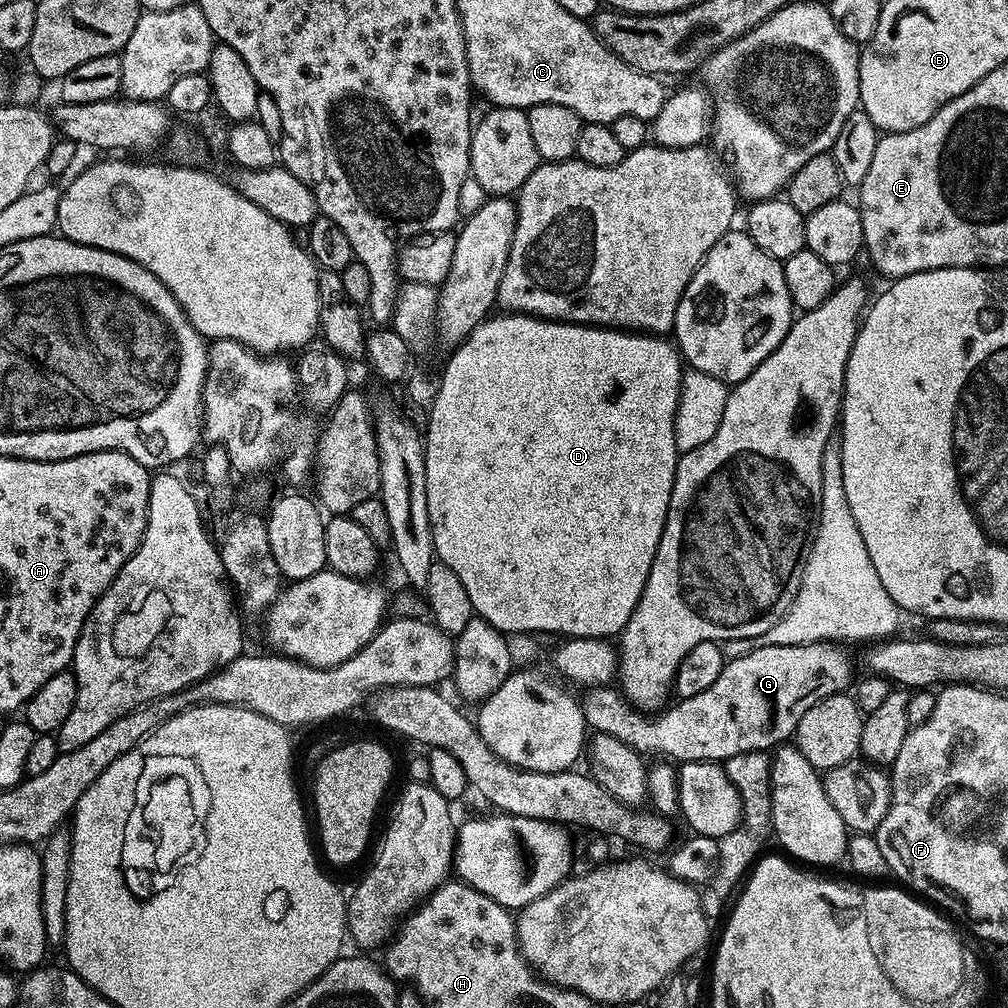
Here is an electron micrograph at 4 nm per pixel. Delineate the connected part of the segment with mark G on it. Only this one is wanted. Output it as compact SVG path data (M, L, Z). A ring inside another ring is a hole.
M825 642L802 646L762 646L758 650L750 650L750 654L742 654L727 661L722 674L718 674L718 678L714 678L706 690L677 699L673 708L665 707L659 714L645 714L633 708L619 687L592 686L582 696L584 722L592 732L610 734L626 742L626 746L636 752L649 757L665 756L668 762L723 762L734 758L734 754L772 750L795 737L798 722L802 722L802 714L806 714L814 702L844 692L847 684L849 687L853 683L852 660L840 648L843 647L839 643Z

